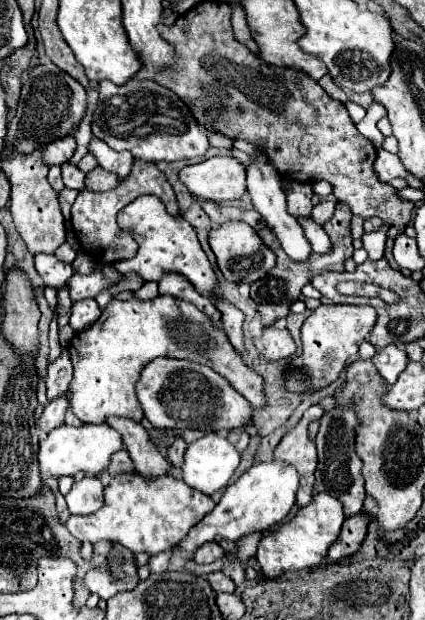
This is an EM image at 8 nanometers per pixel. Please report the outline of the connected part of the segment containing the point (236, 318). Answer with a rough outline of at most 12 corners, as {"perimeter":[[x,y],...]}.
{"perimeter":[[223,297],[213,303],[221,311],[223,329],[231,345],[243,347],[243,313]]}

